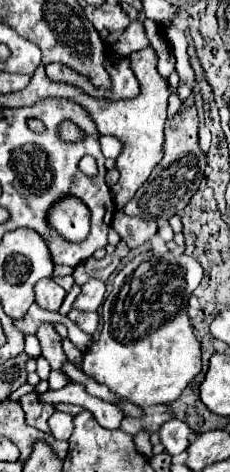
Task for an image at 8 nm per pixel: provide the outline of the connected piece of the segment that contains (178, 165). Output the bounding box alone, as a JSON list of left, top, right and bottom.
[121,105,207,219]

